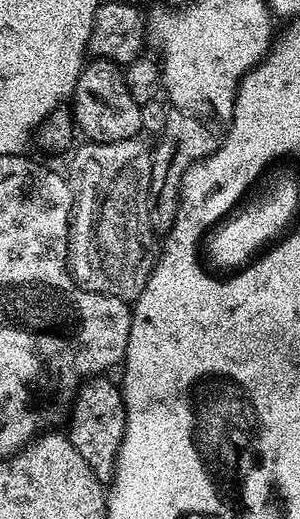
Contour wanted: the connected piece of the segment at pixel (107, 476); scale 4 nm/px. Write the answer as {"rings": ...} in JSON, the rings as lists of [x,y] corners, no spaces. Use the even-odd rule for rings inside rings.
{"rings":[[[100,375],[90,378],[80,385],[78,393],[75,394],[75,400],[69,406],[71,426],[66,426],[65,429],[73,447],[77,447],[77,455],[81,455],[81,459],[85,459],[85,463],[89,463],[93,475],[97,475],[97,479],[104,483],[110,482],[115,476],[115,456],[121,447],[121,439],[125,435],[125,423],[127,422],[122,388],[116,382],[114,385],[109,378],[110,376]]]}

